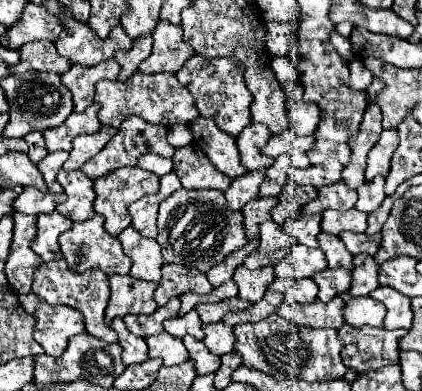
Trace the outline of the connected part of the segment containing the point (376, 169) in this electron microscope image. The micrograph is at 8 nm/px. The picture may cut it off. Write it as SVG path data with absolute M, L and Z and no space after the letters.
M385 129L381 133L381 139L375 143L373 151L369 151L369 159L367 159L367 171L365 177L367 181L371 181L377 175L387 177L389 173L389 161L397 149L397 129Z

